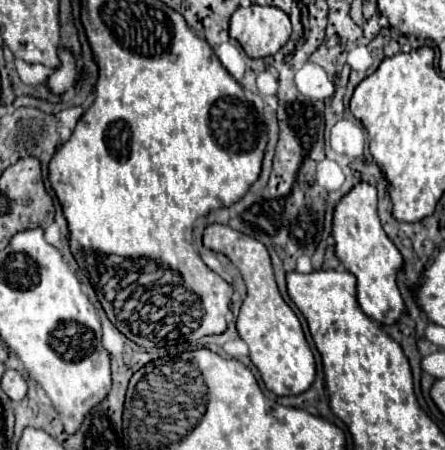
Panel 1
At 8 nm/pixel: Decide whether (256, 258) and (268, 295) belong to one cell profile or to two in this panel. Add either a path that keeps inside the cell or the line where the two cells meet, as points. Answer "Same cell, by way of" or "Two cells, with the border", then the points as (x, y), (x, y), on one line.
Same cell, by way of (268, 278)

